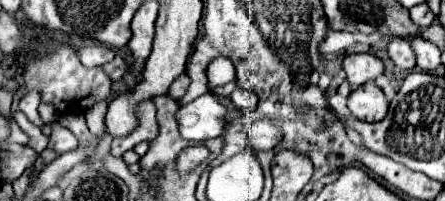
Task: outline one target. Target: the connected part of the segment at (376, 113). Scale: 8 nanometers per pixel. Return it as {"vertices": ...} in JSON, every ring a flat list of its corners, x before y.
{"vertices":[[373,80,365,82,355,92,351,92,349,104,347,104,351,116,365,122,383,120,387,114,387,106,389,106,389,100]]}

